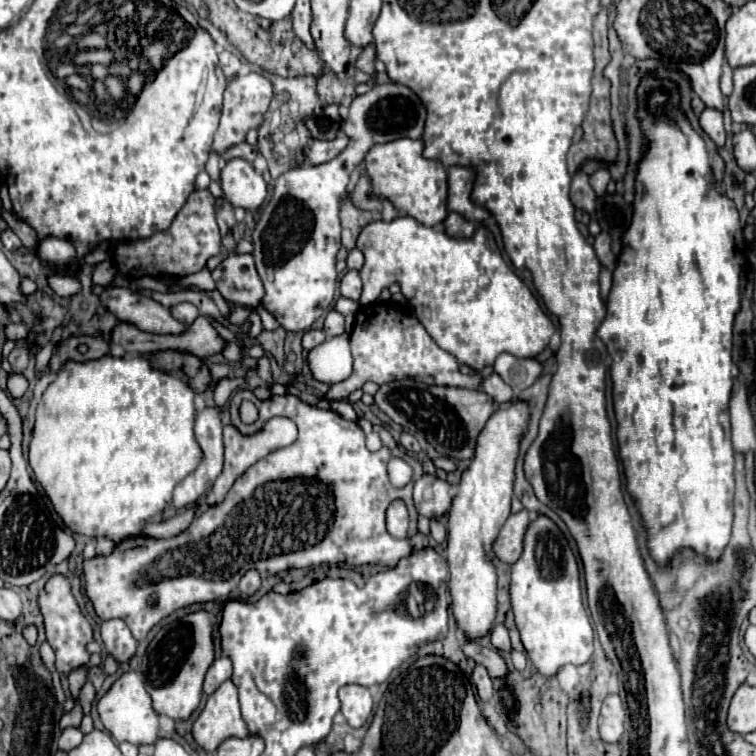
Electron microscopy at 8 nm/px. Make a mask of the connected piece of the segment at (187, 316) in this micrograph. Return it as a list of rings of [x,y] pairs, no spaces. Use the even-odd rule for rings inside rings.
[[[181,302],[181,304],[177,304],[177,306],[171,308],[171,314],[173,314],[173,318],[179,320],[181,324],[189,326],[189,324],[199,316],[199,310],[197,310],[193,304],[189,304],[189,302]]]

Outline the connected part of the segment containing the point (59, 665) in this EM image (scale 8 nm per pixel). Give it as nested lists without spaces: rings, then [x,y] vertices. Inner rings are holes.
[[[53,574],[43,590],[39,592],[39,610],[43,614],[43,622],[45,622],[45,634],[47,634],[47,642],[51,644],[51,648],[55,650],[57,662],[55,668],[59,674],[69,674],[75,668],[81,668],[89,662],[89,652],[87,652],[87,644],[93,642],[93,628],[87,622],[85,614],[81,612],[73,590],[71,590],[71,582],[67,576],[63,574]]]

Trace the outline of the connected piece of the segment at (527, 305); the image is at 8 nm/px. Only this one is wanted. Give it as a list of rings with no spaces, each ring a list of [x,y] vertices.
[[[401,216],[393,222],[379,220],[365,226],[357,240],[357,248],[365,254],[365,266],[359,270],[363,280],[359,304],[373,304],[385,286],[399,282],[401,292],[413,304],[425,330],[437,346],[453,354],[459,364],[467,364],[473,370],[483,370],[485,366],[493,366],[495,358],[503,352],[517,358],[533,358],[545,350],[555,334],[555,324],[547,318],[533,292],[505,264],[493,234],[483,226],[477,228],[471,238],[449,238],[441,228],[429,228],[409,216]]]

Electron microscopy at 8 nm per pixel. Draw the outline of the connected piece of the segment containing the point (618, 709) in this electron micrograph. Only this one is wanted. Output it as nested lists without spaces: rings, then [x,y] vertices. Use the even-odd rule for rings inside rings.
[[[617,694],[607,696],[599,714],[599,734],[605,742],[619,742],[625,724],[625,708]]]

